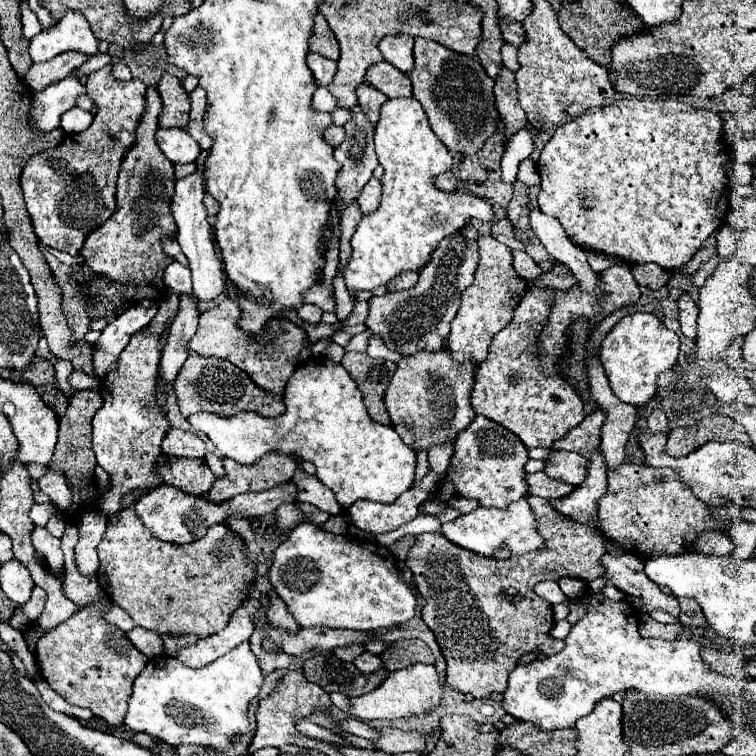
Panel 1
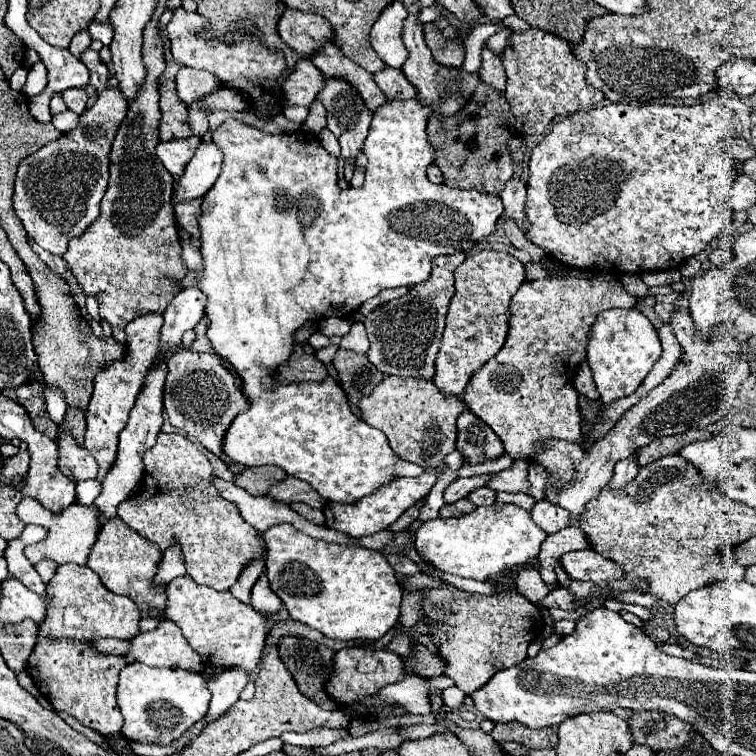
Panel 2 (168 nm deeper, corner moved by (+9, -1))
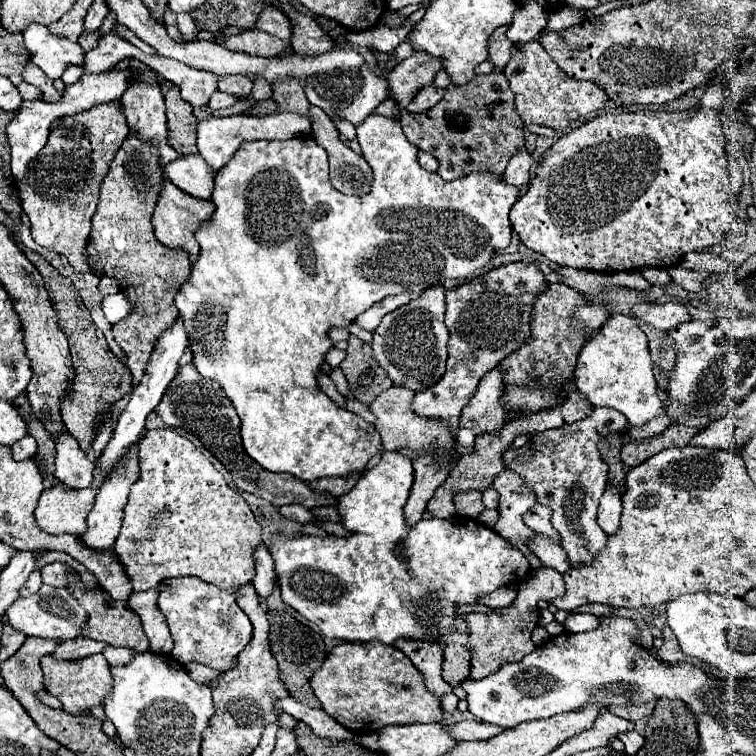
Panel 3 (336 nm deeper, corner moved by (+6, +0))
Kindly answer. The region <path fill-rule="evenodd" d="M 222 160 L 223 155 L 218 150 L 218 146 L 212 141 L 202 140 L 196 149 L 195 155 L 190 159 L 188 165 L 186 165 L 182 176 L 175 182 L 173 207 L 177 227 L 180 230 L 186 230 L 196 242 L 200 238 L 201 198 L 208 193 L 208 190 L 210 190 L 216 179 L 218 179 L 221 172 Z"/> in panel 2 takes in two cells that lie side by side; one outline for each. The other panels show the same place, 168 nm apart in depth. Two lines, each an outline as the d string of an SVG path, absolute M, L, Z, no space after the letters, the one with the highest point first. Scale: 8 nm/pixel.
M202 140L182 176L175 182L173 204L202 198L218 179L223 155L212 141Z
M201 198L173 204L176 224L197 242L200 238L199 220L202 215Z

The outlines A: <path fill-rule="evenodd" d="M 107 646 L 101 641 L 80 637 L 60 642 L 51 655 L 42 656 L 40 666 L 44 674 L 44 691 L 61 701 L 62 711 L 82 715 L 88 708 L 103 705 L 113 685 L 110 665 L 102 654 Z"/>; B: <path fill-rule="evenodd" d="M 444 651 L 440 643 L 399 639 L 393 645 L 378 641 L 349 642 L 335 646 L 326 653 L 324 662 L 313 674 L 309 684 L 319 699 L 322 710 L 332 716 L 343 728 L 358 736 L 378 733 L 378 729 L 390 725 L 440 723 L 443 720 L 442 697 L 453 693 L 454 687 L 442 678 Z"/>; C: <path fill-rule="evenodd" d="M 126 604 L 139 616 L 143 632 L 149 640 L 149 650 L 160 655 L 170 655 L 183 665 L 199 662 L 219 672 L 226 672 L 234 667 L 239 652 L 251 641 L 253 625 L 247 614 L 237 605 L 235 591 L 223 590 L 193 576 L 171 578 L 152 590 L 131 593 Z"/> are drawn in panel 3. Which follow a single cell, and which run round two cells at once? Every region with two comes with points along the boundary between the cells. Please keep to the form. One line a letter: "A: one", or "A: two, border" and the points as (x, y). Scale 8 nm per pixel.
A: two, border (101, 653), (93, 653), (79, 659), (59, 659), (50, 655)
B: two, border (392, 645), (400, 649), (410, 659), (422, 673), (426, 687), (440, 700)
C: two, border (158, 587), (156, 605), (168, 627), (173, 643), (170, 654)

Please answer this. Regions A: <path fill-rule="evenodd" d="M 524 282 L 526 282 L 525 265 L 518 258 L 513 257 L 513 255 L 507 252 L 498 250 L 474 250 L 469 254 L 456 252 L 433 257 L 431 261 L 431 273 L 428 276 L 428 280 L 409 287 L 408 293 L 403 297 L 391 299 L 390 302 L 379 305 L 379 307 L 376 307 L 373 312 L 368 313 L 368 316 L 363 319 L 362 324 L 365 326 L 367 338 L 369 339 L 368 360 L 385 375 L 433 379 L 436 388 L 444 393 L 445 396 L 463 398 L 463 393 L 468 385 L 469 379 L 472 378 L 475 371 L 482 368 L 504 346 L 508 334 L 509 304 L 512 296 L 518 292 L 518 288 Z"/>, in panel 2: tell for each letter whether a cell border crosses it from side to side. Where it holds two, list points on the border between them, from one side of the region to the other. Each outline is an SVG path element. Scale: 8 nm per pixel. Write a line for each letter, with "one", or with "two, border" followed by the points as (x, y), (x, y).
A: two, border (467, 254), (453, 273), (454, 294), (445, 314), (439, 349), (434, 359), (433, 378)

